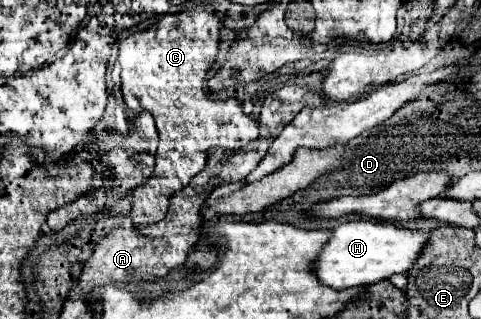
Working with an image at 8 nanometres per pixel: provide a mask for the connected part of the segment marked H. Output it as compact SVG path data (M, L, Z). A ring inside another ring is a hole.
M347 221L331 231L331 239L321 247L313 263L313 271L323 285L329 285L335 291L371 285L395 273L407 273L427 239L429 231L397 229L393 225L373 221Z

